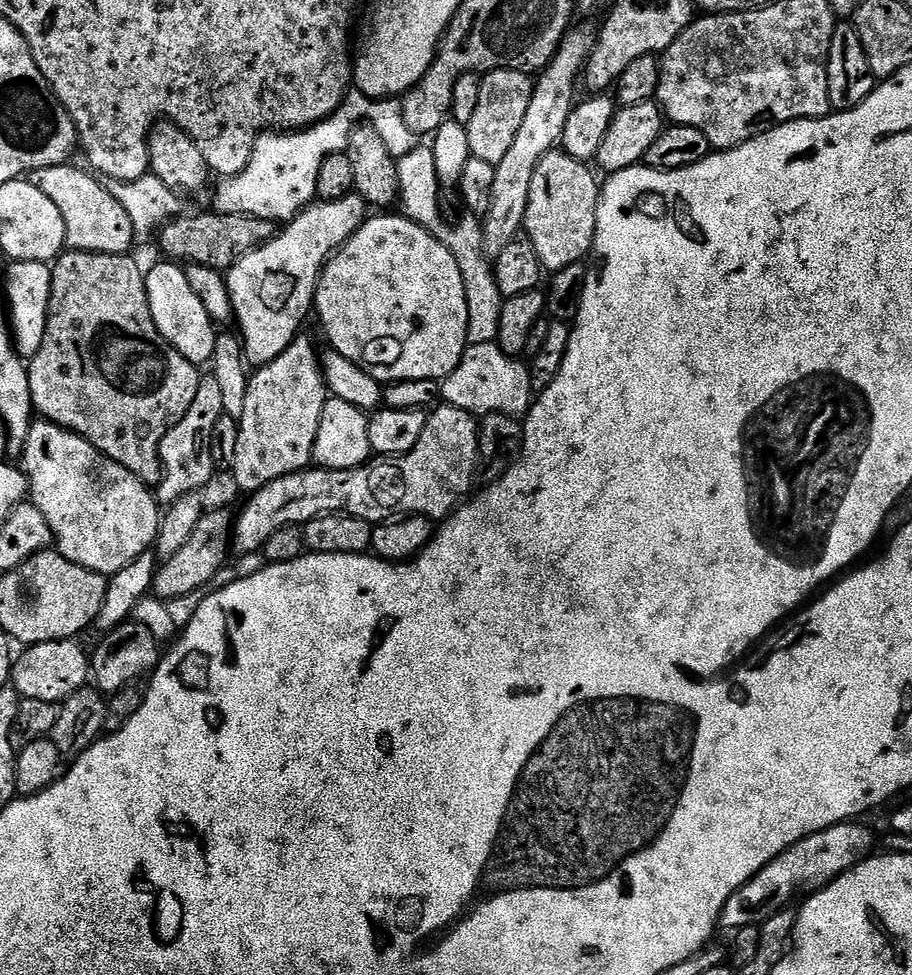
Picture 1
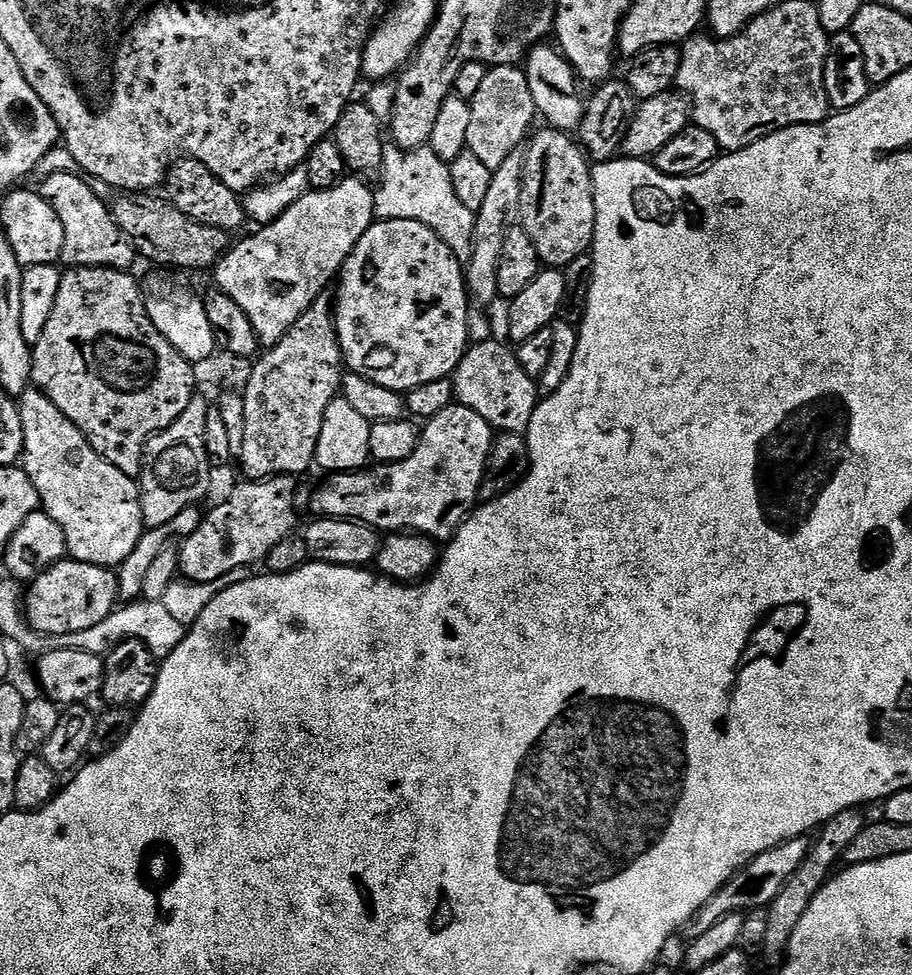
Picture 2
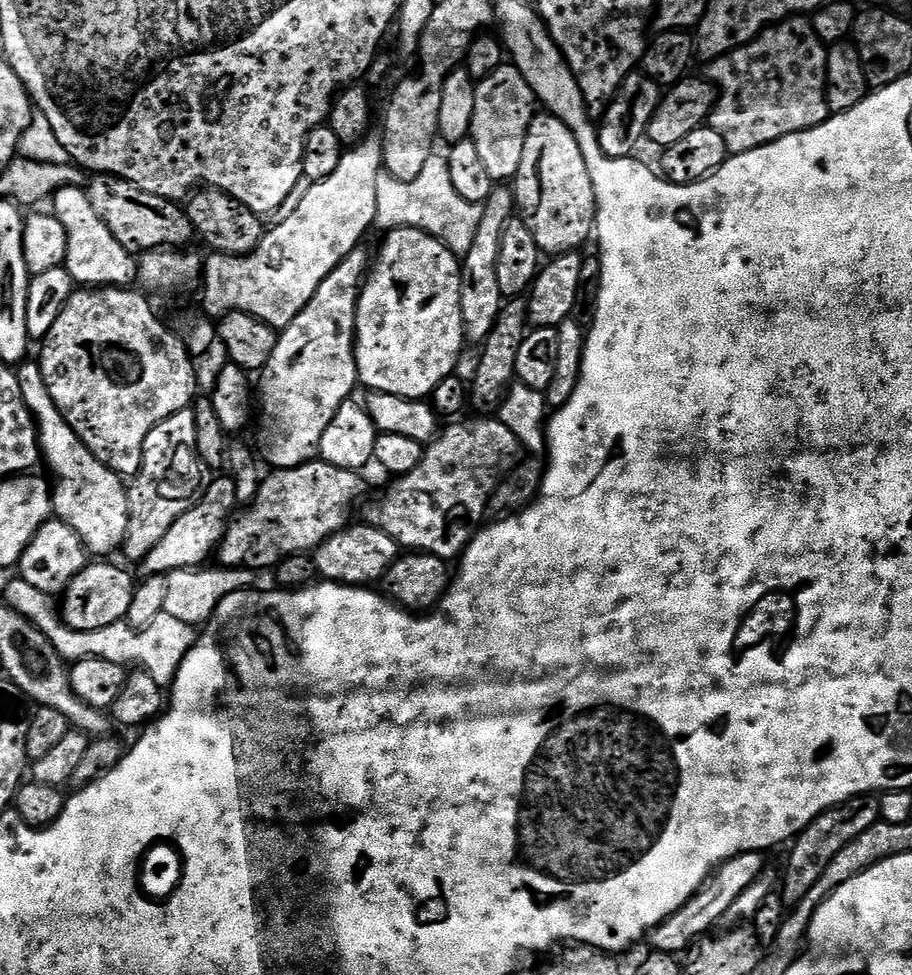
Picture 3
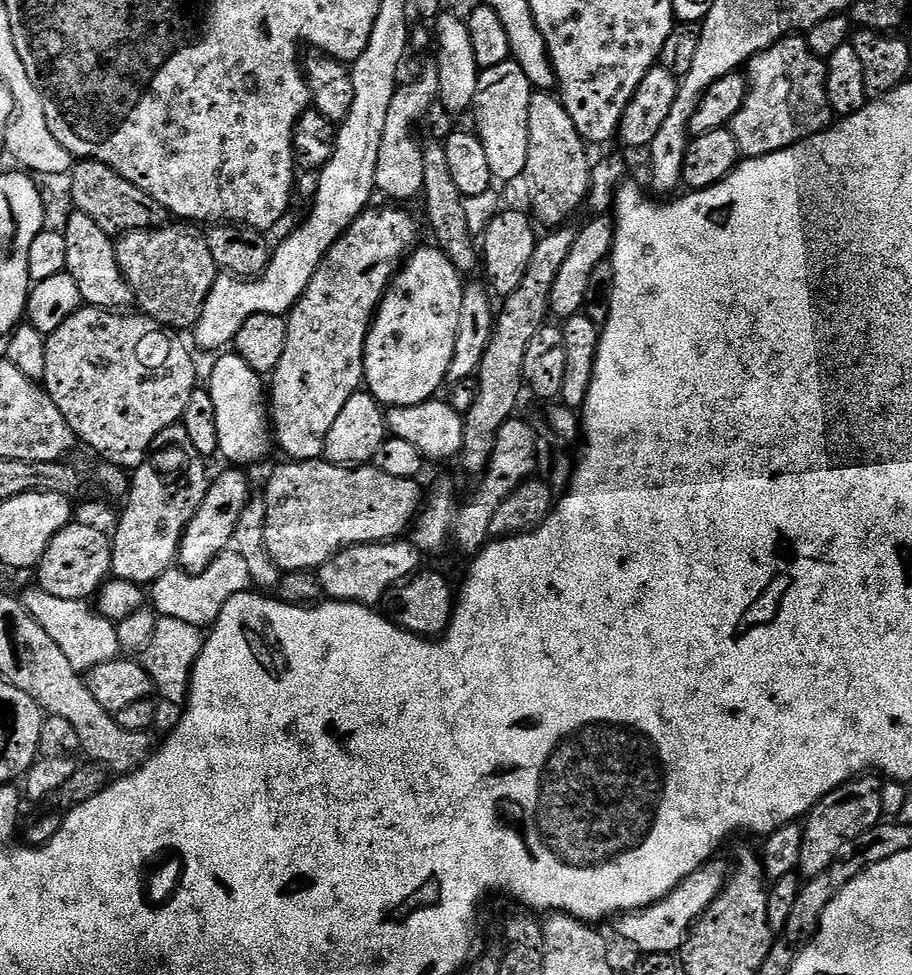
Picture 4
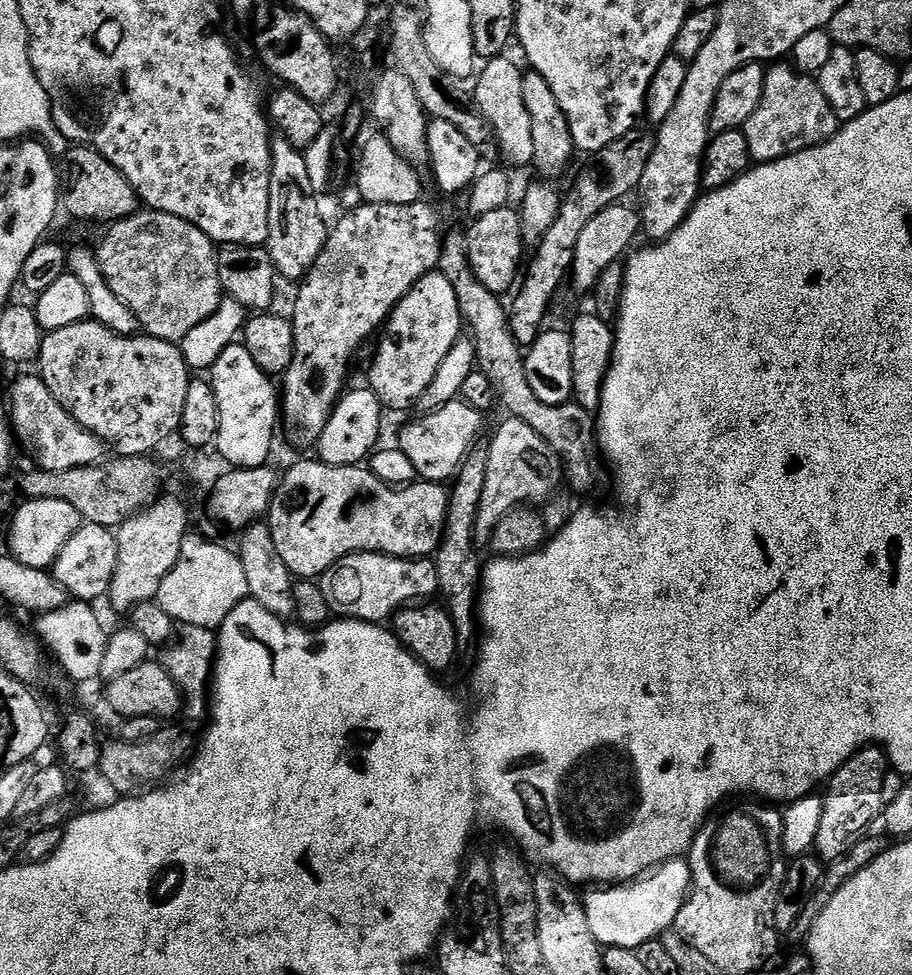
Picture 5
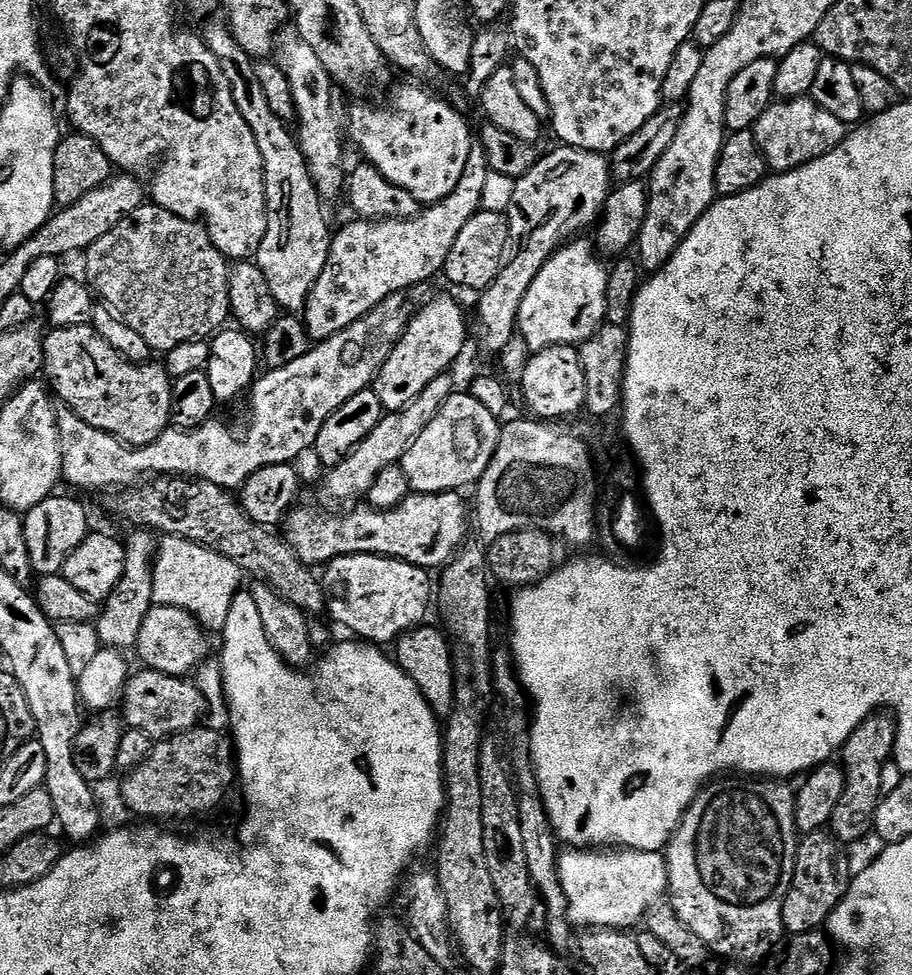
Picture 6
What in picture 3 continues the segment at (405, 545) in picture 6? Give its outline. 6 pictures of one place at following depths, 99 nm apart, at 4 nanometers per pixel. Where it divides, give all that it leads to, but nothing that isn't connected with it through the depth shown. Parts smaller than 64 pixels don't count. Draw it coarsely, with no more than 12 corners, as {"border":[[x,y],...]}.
{"border":[[277,468],[219,567],[272,570],[349,527],[359,471]]}

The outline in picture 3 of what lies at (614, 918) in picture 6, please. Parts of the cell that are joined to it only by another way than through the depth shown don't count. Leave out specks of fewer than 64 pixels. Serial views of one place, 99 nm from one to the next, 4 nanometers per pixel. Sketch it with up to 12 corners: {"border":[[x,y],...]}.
{"border":[[740,852],[652,929],[657,952],[687,953],[766,867]]}

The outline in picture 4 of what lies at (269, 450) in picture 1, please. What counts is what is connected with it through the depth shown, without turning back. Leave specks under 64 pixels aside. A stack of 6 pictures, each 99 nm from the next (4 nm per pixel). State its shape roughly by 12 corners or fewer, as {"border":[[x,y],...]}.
{"border":[[403,207],[365,208],[287,313],[270,428],[323,457],[361,391],[368,329],[417,247]]}

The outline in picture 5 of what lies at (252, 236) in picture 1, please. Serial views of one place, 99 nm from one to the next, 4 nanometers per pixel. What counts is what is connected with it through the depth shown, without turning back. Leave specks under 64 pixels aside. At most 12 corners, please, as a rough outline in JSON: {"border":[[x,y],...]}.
{"border":[[72,146],[58,168],[62,208],[115,222],[141,211],[100,152]]}

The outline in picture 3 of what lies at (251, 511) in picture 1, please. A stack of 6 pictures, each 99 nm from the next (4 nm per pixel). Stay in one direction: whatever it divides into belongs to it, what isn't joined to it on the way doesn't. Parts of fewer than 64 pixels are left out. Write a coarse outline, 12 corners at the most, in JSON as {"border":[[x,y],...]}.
{"border":[[499,418],[452,422],[363,519],[452,562],[522,456]]}

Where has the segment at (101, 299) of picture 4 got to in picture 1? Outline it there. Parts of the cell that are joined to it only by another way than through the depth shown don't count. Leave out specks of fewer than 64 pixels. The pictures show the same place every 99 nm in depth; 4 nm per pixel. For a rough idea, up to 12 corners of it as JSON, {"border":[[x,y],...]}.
{"border":[[69,162],[30,176],[74,252],[119,256],[137,238],[107,183]]}

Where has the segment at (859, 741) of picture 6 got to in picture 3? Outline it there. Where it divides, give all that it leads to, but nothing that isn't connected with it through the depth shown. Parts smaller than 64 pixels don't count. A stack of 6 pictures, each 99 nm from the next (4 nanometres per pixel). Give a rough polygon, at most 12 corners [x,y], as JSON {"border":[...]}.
{"border":[[855,796],[814,818],[790,844],[782,899],[795,906],[830,858],[879,820]]}

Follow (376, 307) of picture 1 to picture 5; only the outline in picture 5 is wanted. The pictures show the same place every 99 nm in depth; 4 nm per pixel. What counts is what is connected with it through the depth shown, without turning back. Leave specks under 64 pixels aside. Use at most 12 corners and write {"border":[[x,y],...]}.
{"border":[[428,272],[388,313],[367,383],[413,407],[462,336],[454,286]]}

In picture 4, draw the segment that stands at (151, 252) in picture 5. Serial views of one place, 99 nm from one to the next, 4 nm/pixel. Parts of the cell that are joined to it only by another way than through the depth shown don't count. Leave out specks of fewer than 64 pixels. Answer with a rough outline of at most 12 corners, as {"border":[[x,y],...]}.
{"border":[[184,222],[125,232],[118,266],[135,307],[195,325],[218,275]]}

